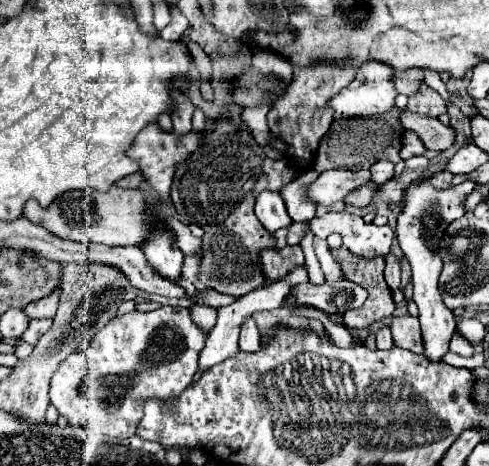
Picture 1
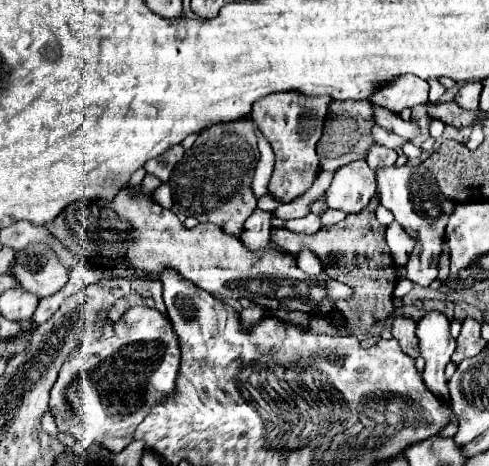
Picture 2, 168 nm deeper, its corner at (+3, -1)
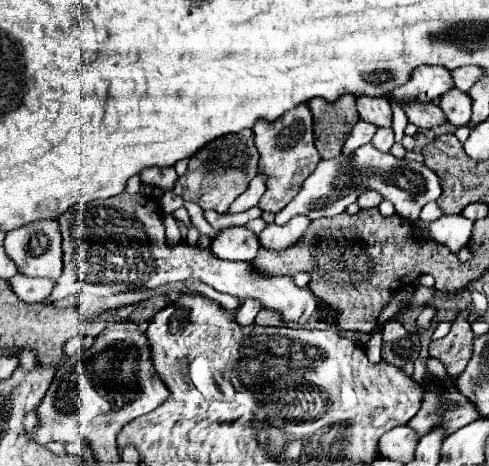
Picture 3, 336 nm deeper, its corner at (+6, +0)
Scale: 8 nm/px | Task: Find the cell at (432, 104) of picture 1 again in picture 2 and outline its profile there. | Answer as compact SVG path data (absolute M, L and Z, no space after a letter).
M368 100L362 102L334 102L328 108L326 114L326 124L324 124L324 134L318 140L318 156L320 156L320 170L338 170L340 166L366 158L366 150L372 144L372 132L370 128L374 126L372 120L372 106Z

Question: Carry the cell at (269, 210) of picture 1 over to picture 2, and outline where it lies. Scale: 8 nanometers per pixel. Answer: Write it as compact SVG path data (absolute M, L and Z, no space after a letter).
M254 210L254 214L244 222L244 234L240 234L240 242L248 250L262 250L270 244L270 222L272 214Z

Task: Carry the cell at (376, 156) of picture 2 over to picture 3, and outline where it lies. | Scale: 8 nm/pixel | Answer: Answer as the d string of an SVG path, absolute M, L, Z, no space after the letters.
M379 127L377 133L375 133L375 137L371 139L371 143L377 145L379 151L389 153L391 151L391 145L393 145L393 129L381 129Z

